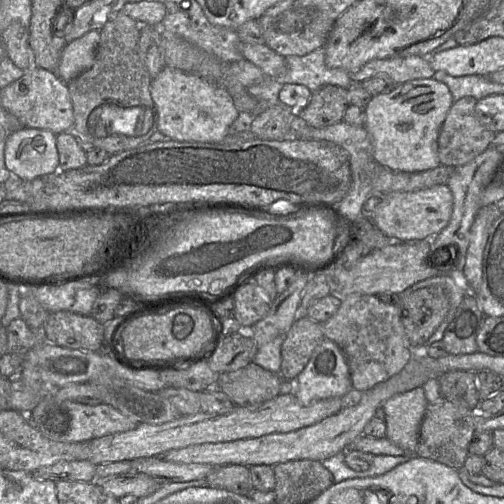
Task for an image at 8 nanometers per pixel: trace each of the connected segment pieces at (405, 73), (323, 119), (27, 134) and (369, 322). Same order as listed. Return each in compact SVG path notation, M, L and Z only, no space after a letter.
M409 56L372 60L350 74L352 83L362 83L373 77L391 79L396 85L417 79L432 78L434 75L428 57Z
M326 85L313 91L309 103L296 112L308 126L322 128L343 121L348 106L347 89Z
M36 128L14 131L6 139L4 160L7 169L23 180L59 171L56 134Z
M352 293L341 298L338 311L323 324L324 338L335 342L346 356L354 390L365 392L398 374L414 355L399 315L399 308L382 303L375 295Z

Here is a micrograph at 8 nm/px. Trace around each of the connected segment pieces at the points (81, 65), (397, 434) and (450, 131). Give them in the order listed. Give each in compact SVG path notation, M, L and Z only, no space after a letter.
M94 30L68 43L61 53L57 76L67 84L89 69L94 62L99 41L100 32Z
M419 387L391 397L382 407L385 437L404 450L405 456L415 456L427 405L424 390Z
M463 97L451 106L438 136L438 157L441 165L458 167L467 164L492 144L497 133L486 129L478 121L475 114L477 101L472 97Z

